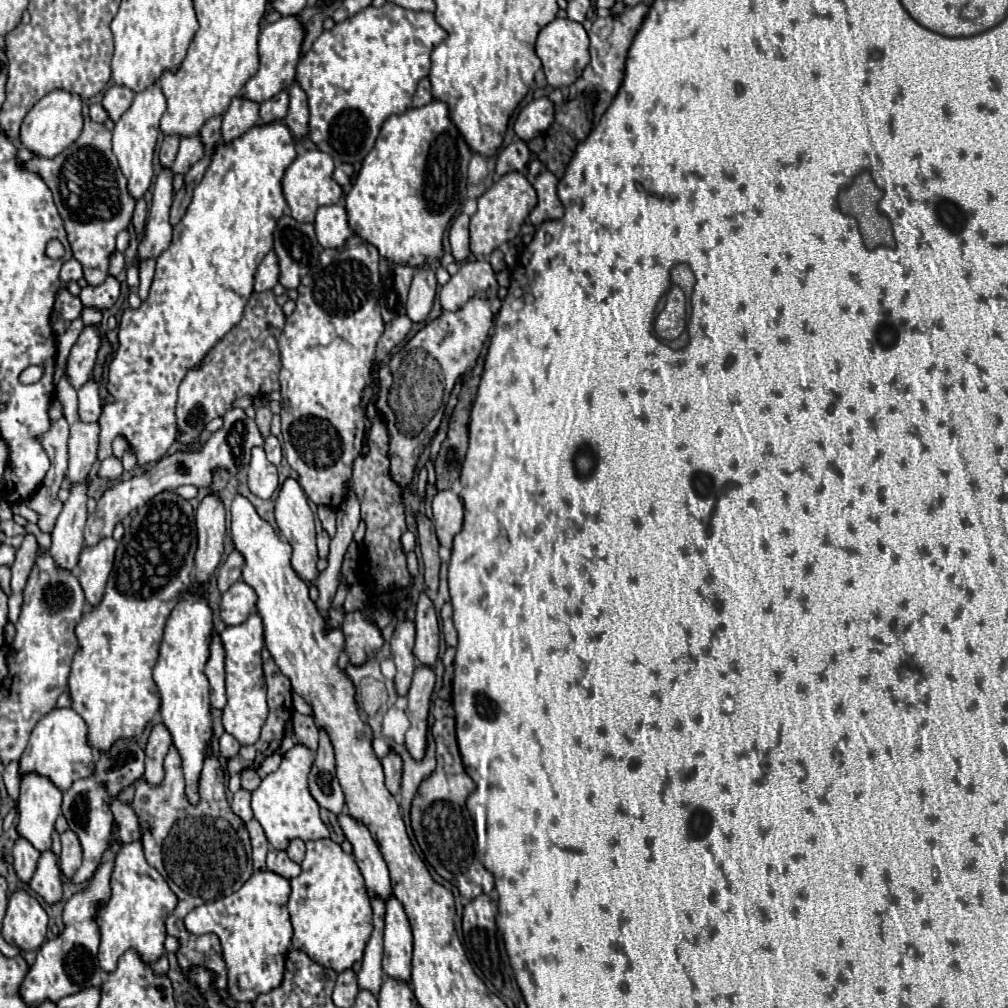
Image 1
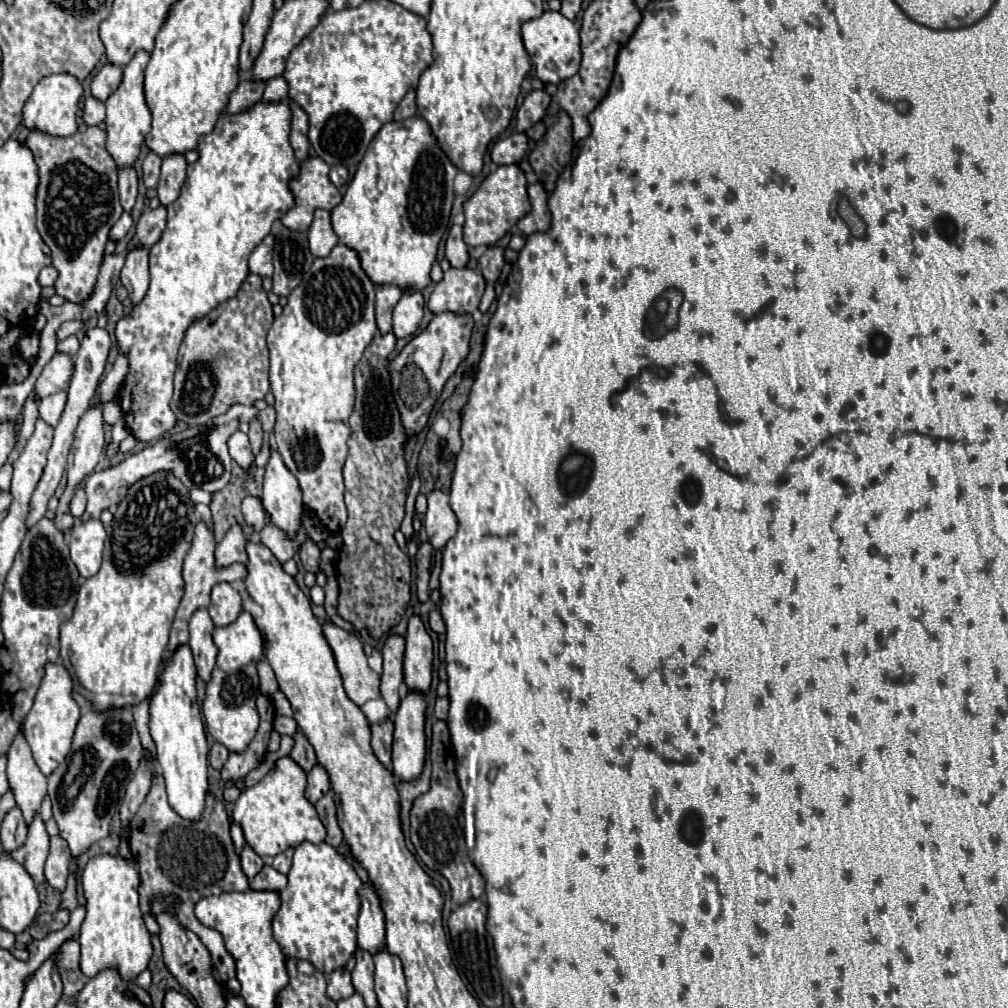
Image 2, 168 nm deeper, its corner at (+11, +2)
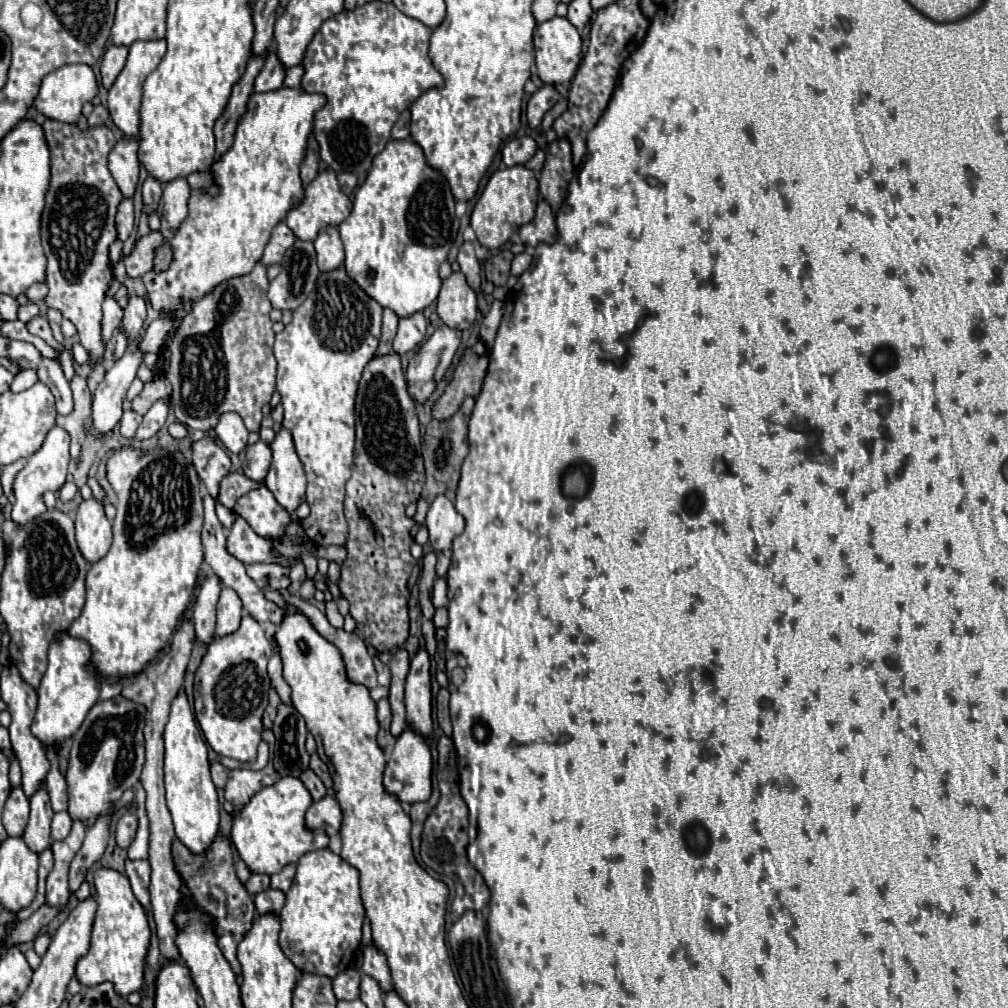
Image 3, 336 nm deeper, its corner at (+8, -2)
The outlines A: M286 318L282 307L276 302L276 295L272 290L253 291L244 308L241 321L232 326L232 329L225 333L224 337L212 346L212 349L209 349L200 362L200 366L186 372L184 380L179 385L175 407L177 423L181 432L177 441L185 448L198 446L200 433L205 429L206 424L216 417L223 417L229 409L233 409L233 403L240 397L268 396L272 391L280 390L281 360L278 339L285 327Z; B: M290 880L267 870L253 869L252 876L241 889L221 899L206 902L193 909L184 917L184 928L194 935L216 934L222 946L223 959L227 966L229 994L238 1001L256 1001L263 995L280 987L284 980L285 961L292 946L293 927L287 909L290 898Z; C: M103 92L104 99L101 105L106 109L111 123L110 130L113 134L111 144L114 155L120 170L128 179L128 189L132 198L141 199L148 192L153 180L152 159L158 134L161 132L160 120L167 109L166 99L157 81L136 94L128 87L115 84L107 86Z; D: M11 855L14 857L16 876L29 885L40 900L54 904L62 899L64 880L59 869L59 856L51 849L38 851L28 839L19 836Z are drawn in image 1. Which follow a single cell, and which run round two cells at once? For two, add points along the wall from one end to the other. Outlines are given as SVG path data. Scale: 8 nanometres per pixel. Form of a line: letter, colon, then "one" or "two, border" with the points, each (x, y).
A: one
B: one
C: two, border (134, 94), (128, 108), (111, 123)
D: two, border (41, 851), (36, 861), (35, 869), (27, 884)

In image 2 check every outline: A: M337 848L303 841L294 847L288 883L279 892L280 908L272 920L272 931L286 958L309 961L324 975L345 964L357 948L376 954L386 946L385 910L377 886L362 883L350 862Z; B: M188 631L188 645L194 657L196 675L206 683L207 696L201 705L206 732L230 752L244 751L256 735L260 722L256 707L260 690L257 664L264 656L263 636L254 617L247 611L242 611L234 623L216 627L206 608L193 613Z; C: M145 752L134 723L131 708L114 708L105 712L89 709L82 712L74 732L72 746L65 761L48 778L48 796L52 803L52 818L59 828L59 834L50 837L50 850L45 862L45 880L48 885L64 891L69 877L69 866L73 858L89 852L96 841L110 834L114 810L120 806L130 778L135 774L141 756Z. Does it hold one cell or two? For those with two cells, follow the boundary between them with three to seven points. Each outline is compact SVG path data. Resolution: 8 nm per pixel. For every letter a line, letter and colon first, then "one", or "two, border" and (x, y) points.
A: two, border (362, 883), (357, 891), (359, 914), (357, 916), (356, 943), (358, 947)
B: two, border (216, 627), (212, 633), (212, 640), (217, 649), (215, 666), (207, 683)
C: two, border (59, 834), (68, 844), (70, 854), (73, 857)

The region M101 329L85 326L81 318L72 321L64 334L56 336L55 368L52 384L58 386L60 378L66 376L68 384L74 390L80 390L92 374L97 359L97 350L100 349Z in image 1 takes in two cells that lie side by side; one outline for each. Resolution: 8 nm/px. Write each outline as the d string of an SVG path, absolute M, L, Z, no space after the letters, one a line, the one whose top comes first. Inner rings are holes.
M77 318L71 322L64 334L56 336L55 368L52 379L54 386L58 386L60 378L64 376L67 357L83 329L85 329L85 323L82 322L81 318Z
M85 326L70 350L64 376L74 390L80 390L89 381L100 349L100 335L101 329Z

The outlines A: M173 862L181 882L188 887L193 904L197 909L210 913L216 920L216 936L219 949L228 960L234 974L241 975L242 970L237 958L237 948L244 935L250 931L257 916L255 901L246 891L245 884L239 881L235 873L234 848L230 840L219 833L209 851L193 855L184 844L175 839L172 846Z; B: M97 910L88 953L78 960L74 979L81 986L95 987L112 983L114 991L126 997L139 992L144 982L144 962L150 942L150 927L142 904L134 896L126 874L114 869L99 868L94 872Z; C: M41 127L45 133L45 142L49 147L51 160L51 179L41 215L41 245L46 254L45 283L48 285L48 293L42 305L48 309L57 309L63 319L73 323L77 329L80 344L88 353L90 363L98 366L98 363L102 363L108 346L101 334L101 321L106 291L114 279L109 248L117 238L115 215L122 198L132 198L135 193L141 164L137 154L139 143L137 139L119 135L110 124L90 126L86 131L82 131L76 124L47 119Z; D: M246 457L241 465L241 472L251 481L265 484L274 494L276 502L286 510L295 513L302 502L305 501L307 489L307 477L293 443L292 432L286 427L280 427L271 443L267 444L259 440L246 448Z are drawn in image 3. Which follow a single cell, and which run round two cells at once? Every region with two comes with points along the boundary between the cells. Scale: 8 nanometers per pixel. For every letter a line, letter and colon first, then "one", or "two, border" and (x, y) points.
A: one
B: one
C: two, border (118, 134), (115, 143), (107, 155), (107, 169), (123, 196)
D: two, border (269, 444), (272, 458), (262, 482)

